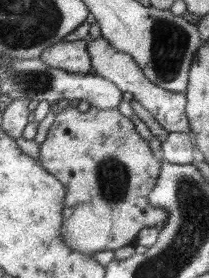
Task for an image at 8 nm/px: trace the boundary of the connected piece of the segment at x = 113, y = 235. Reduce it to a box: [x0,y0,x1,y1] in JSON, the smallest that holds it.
[40,105,168,254]

